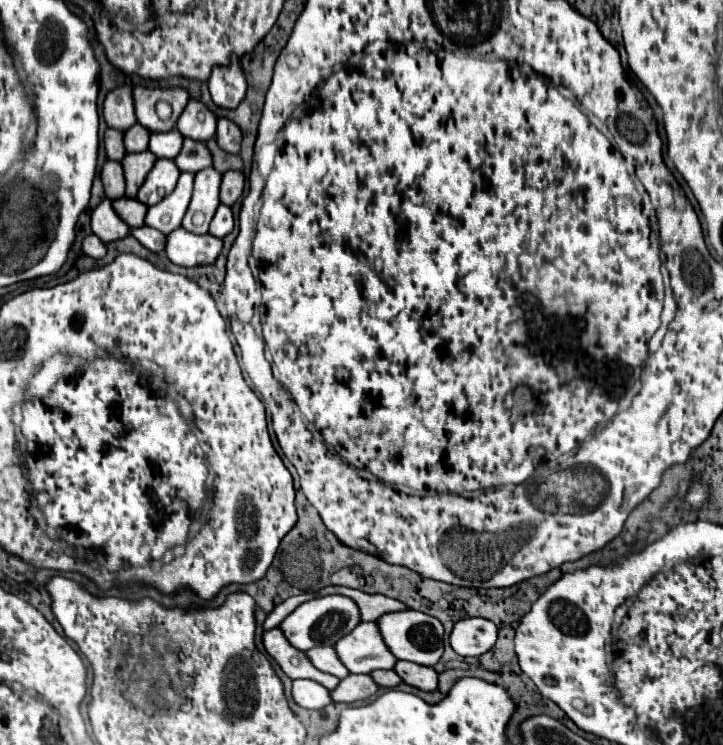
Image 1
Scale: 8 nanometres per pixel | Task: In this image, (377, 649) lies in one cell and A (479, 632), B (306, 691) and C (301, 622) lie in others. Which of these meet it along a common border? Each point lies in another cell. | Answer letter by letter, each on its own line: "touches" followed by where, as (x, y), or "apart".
A: apart
B: apart
C: touches (348, 632)

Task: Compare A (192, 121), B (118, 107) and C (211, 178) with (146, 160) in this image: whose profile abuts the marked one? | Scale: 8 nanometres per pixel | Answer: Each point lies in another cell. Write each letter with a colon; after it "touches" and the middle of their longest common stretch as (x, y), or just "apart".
A: apart
B: apart
C: apart

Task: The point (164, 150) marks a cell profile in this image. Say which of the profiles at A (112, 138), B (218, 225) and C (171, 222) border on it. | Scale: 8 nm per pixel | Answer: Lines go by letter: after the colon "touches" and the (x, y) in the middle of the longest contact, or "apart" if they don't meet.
A: apart
B: apart
C: apart

